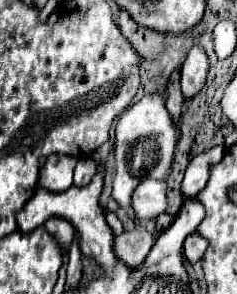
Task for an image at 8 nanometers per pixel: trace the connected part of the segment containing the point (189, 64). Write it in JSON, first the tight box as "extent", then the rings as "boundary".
{"extent":[180,46,208,100],"boundary":[[[194,46],[188,52],[180,72],[182,72],[182,94],[186,100],[190,100],[202,90],[202,86],[206,82],[206,74],[208,74],[206,52],[200,46]]]}

